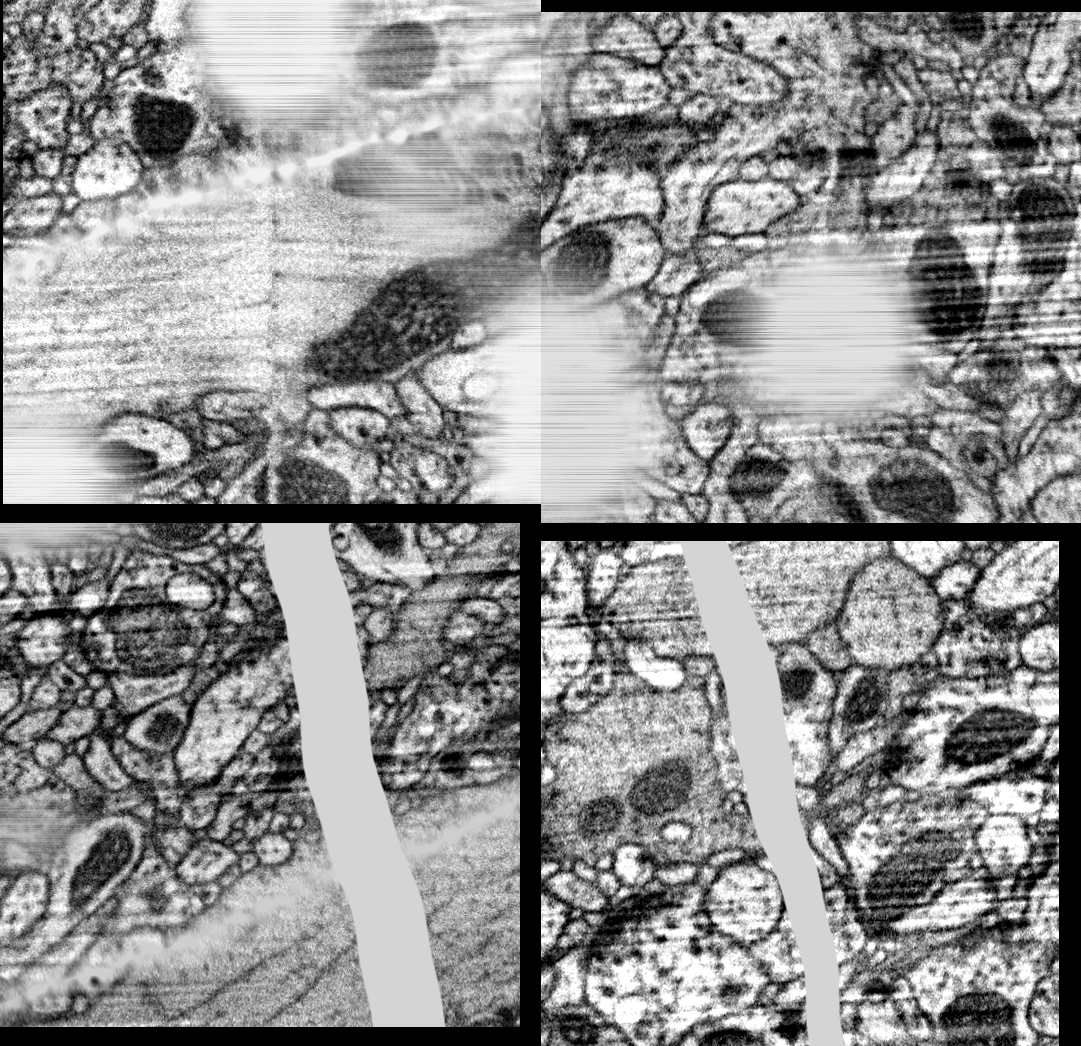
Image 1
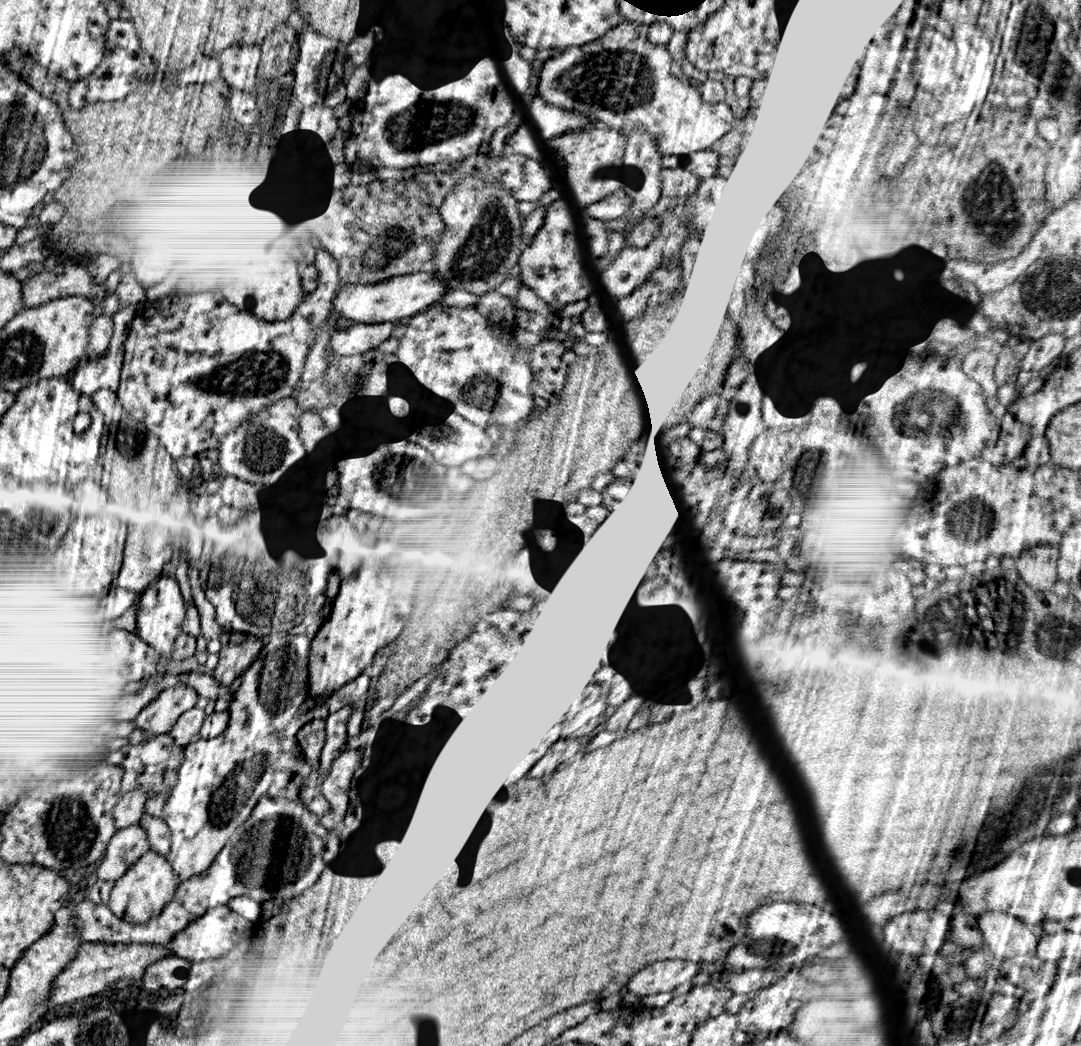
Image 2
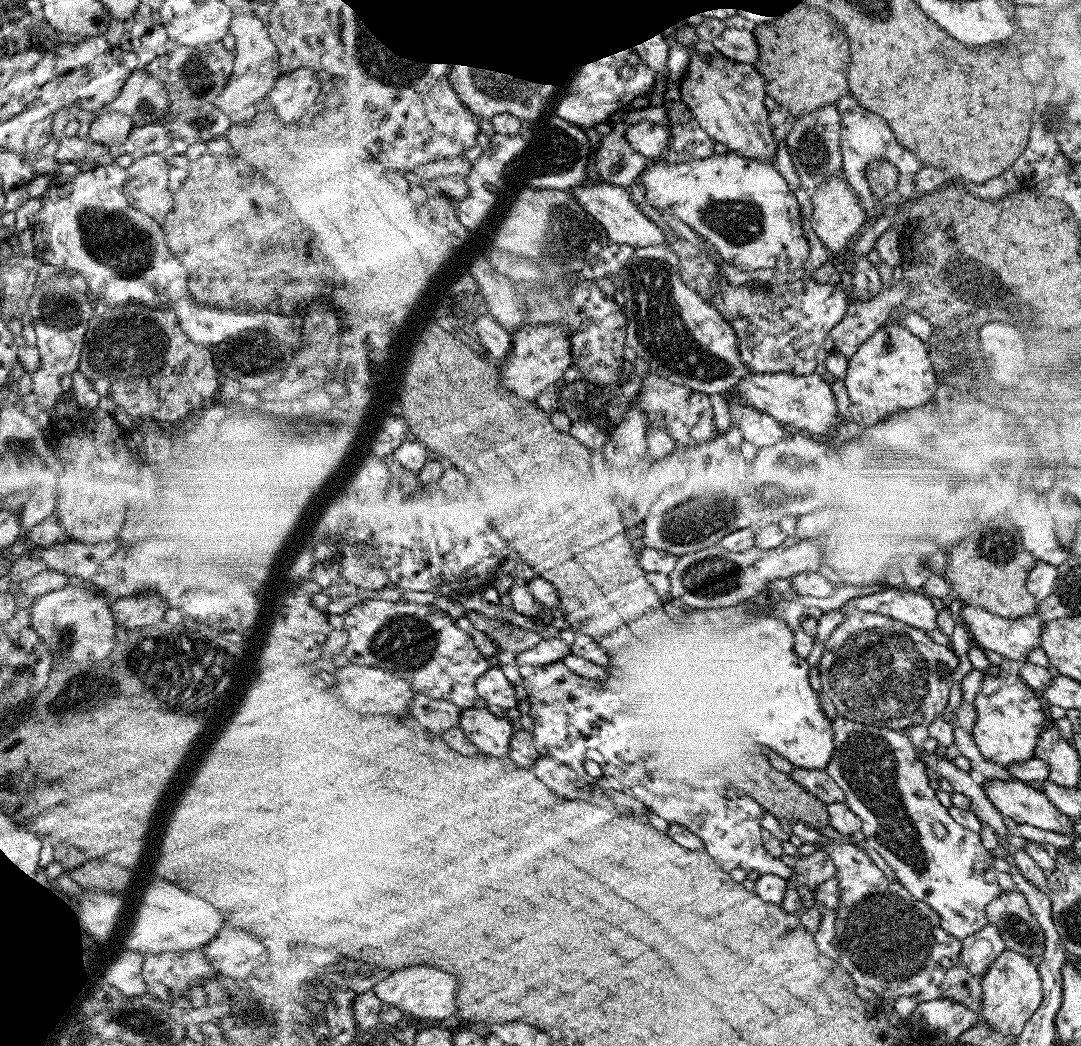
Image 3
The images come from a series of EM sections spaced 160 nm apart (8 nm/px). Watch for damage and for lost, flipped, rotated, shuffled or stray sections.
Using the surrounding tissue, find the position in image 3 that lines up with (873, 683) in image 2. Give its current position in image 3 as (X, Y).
(268, 723)

